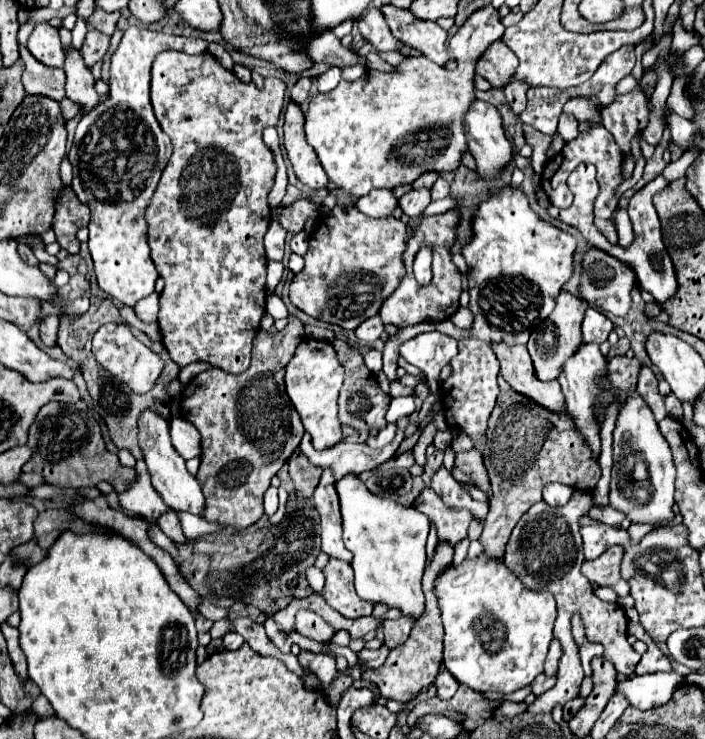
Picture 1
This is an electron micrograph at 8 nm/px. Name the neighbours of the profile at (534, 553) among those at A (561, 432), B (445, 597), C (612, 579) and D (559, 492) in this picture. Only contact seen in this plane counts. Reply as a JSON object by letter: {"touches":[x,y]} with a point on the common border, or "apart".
{"A":{"touches":[515,525]},"B":{"touches":[535,591]},"C":{"touches":[584,575]},"D":{"touches":[558,505]}}

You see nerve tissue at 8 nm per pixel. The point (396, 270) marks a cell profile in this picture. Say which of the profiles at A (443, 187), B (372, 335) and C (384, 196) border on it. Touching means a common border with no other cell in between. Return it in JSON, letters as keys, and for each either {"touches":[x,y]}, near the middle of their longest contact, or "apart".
{"A":"apart","B":{"touches":[363,320]},"C":{"touches":[368,215]}}

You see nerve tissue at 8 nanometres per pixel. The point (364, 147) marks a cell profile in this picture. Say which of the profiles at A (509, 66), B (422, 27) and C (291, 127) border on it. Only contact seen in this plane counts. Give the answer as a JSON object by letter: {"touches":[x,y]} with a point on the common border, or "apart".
{"A":{"touches":[483,53]},"B":{"touches":[429,58]},"C":{"touches":[313,148]}}

